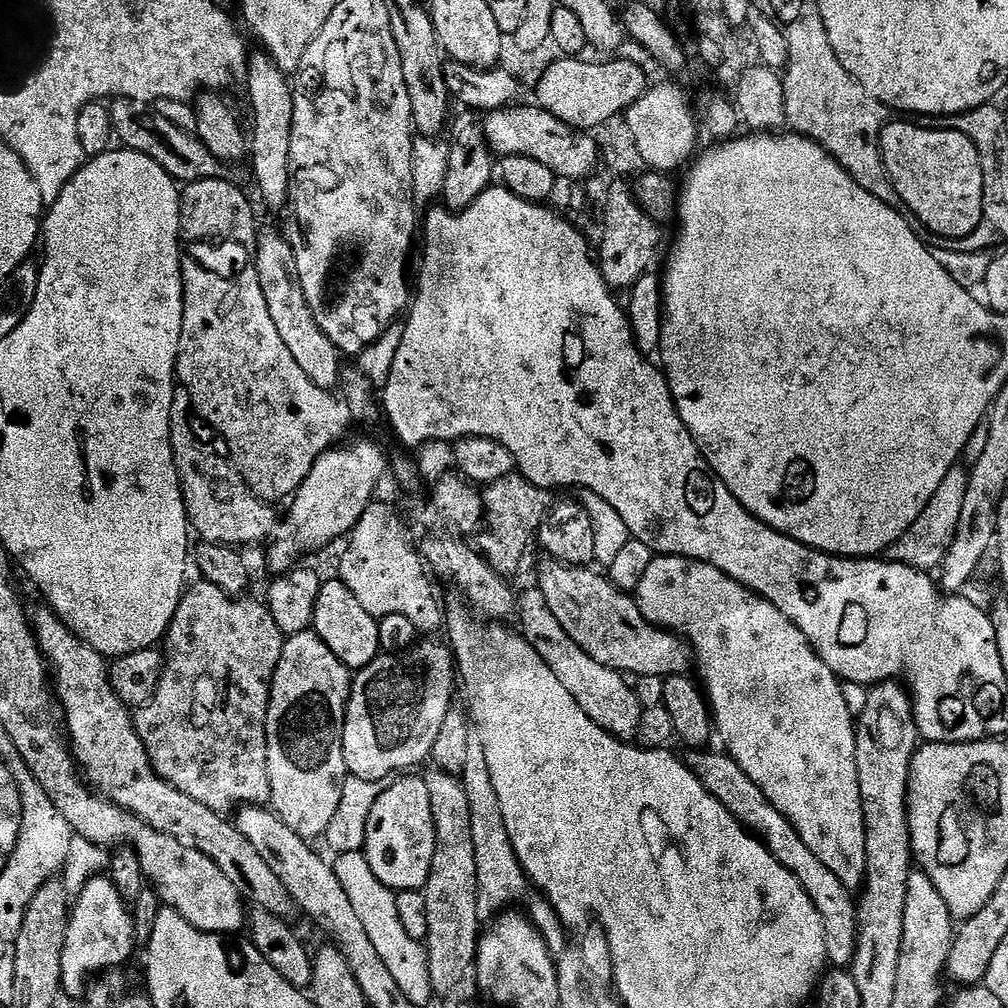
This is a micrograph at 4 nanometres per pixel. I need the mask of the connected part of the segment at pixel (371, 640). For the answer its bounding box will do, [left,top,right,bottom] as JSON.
[312,578,381,670]

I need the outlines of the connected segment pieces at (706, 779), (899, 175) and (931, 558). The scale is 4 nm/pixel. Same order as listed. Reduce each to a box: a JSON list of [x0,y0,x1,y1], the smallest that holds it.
[[686,751,858,970],[880,122,984,242],[887,466,969,570]]

